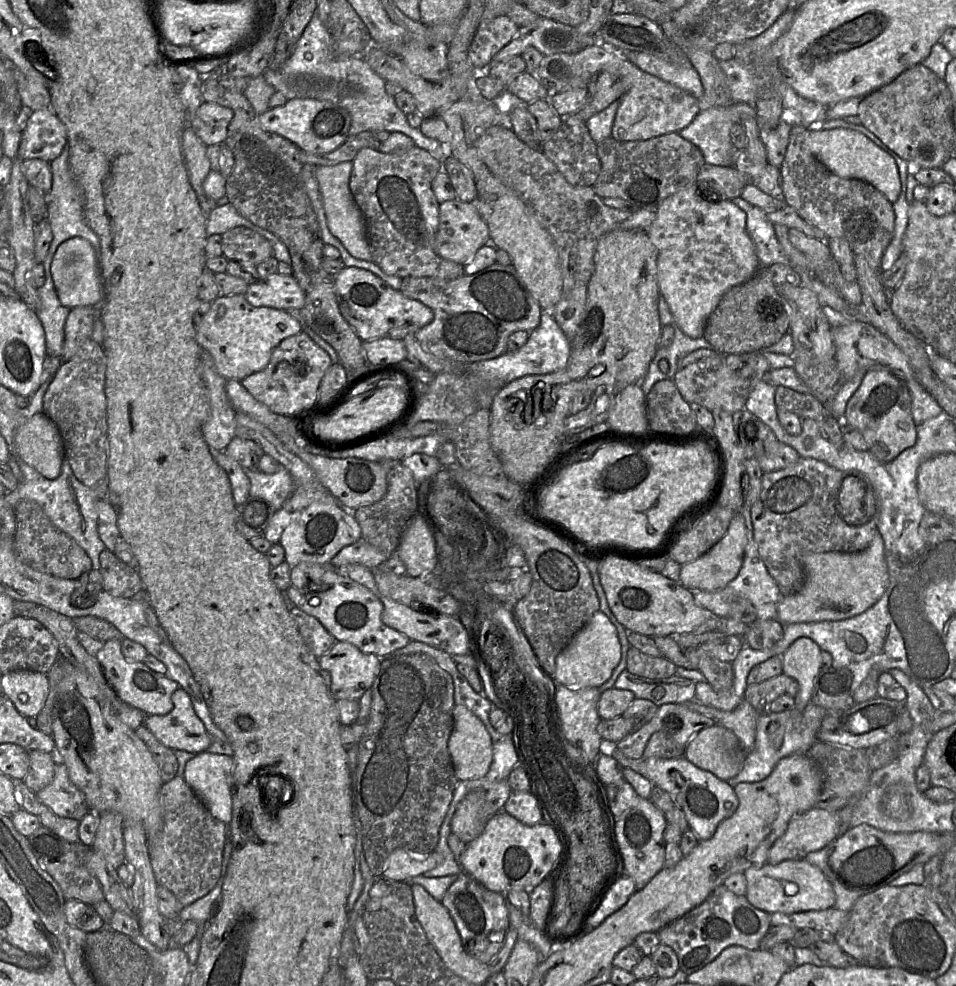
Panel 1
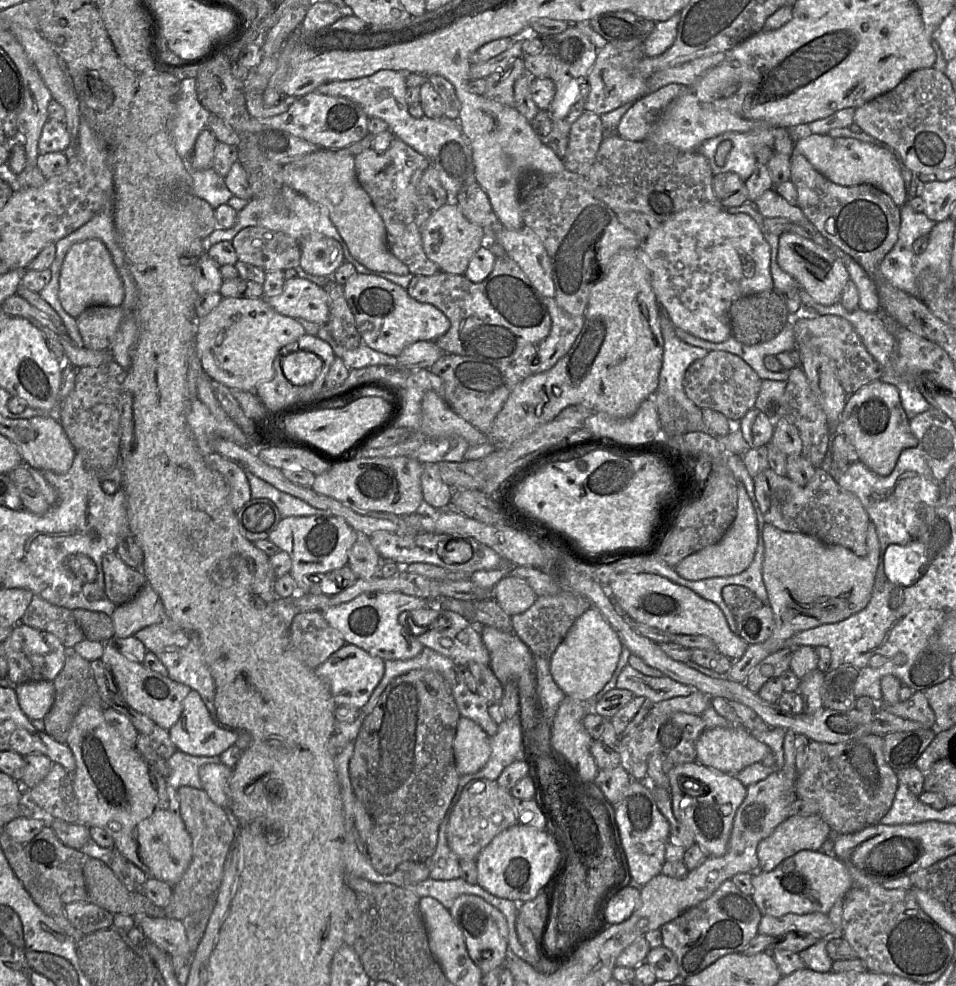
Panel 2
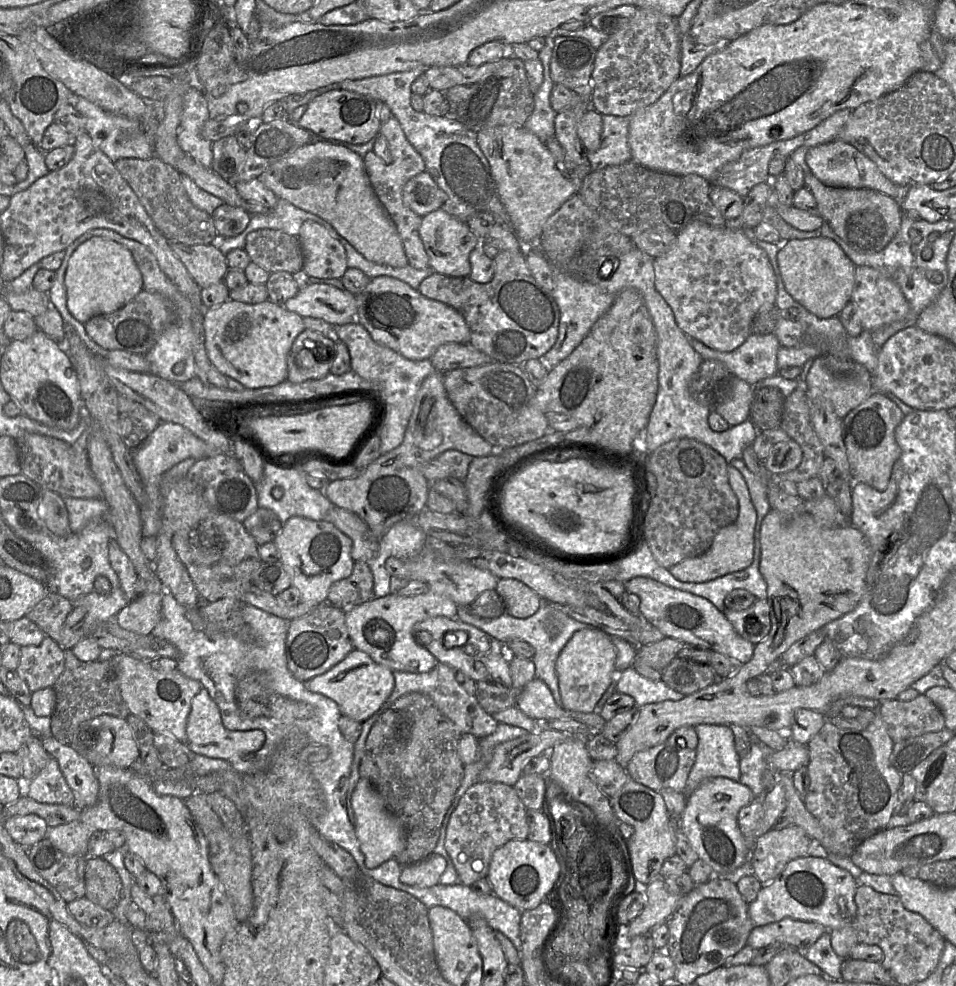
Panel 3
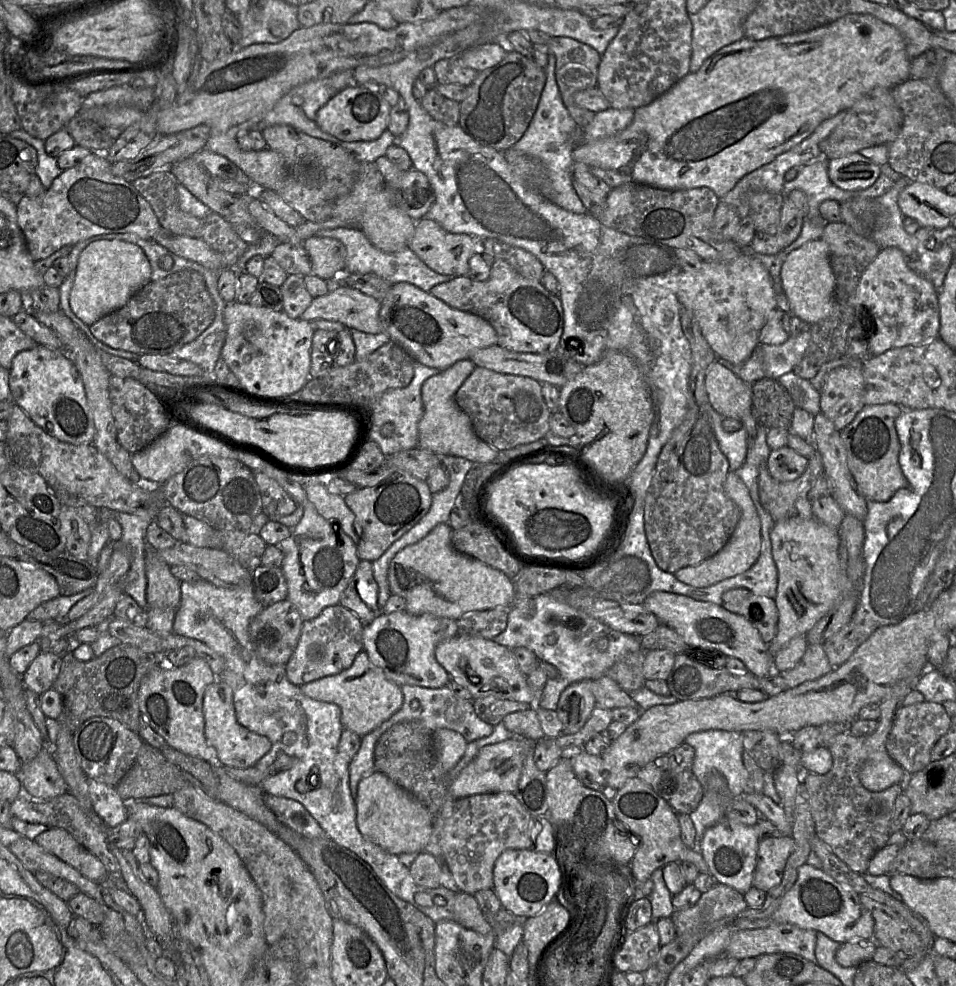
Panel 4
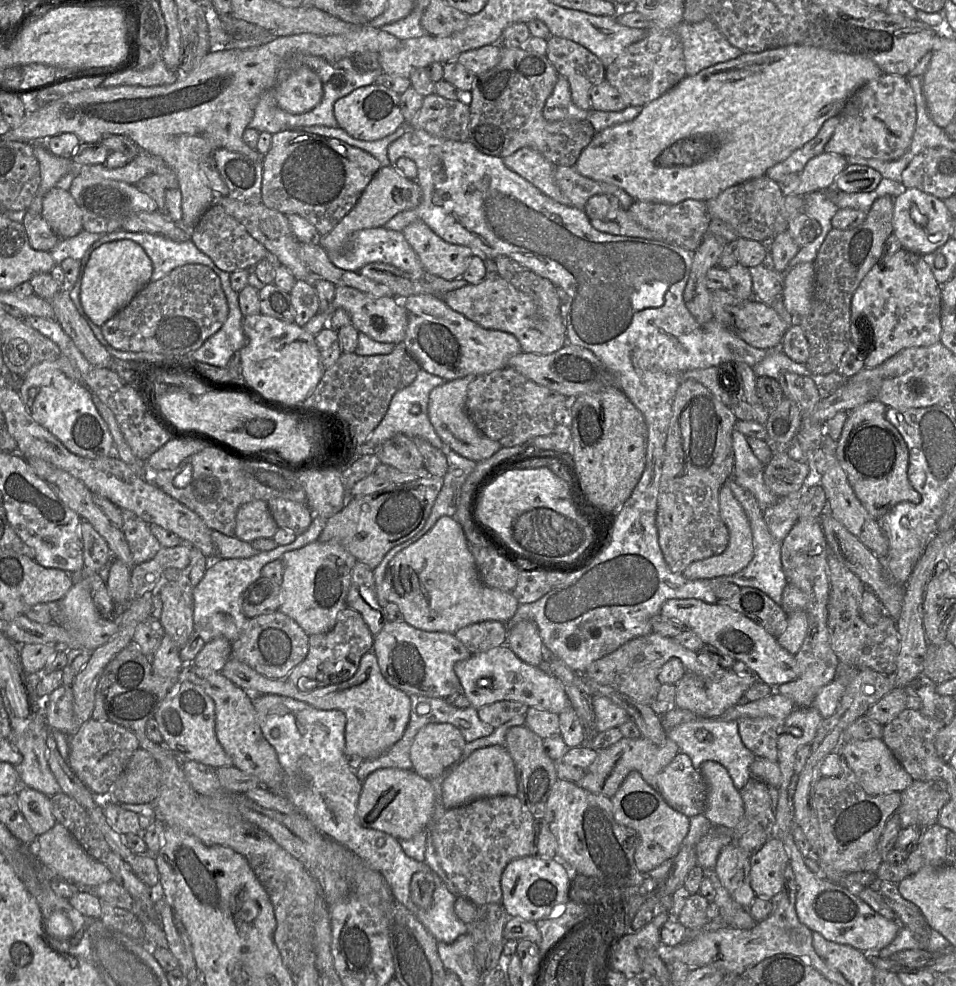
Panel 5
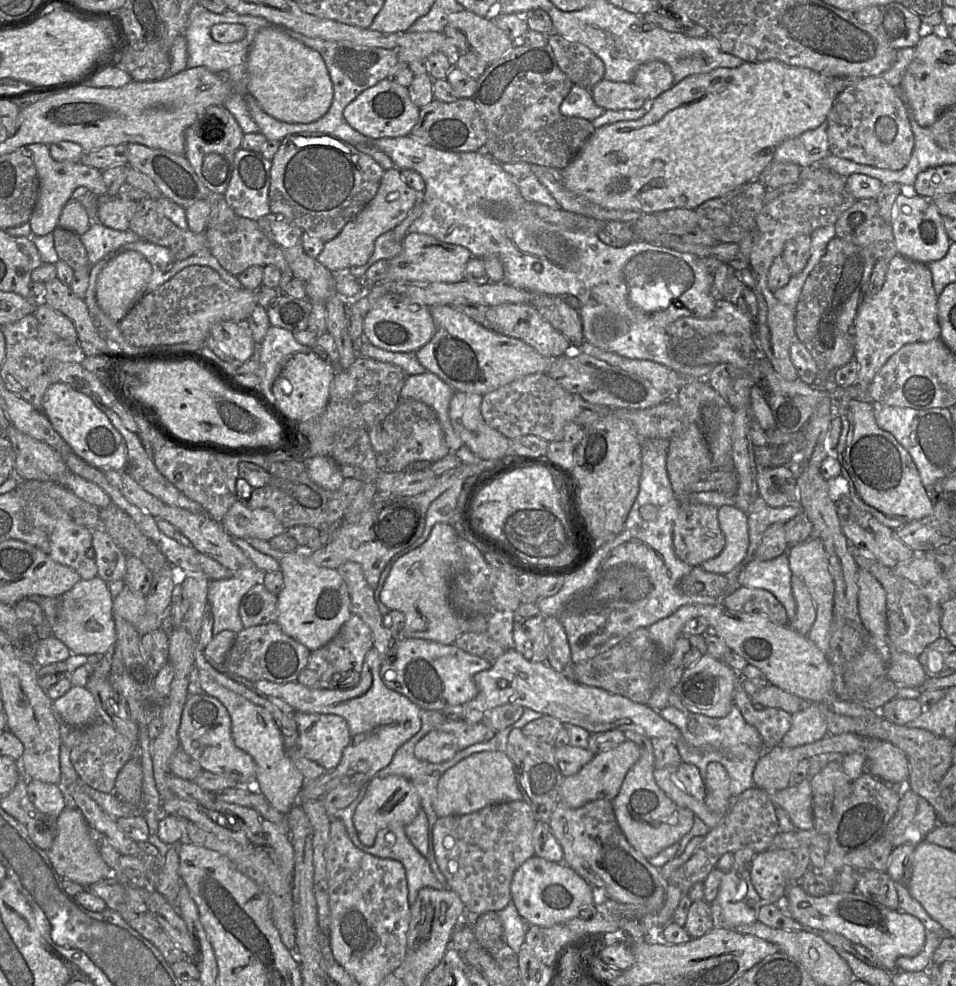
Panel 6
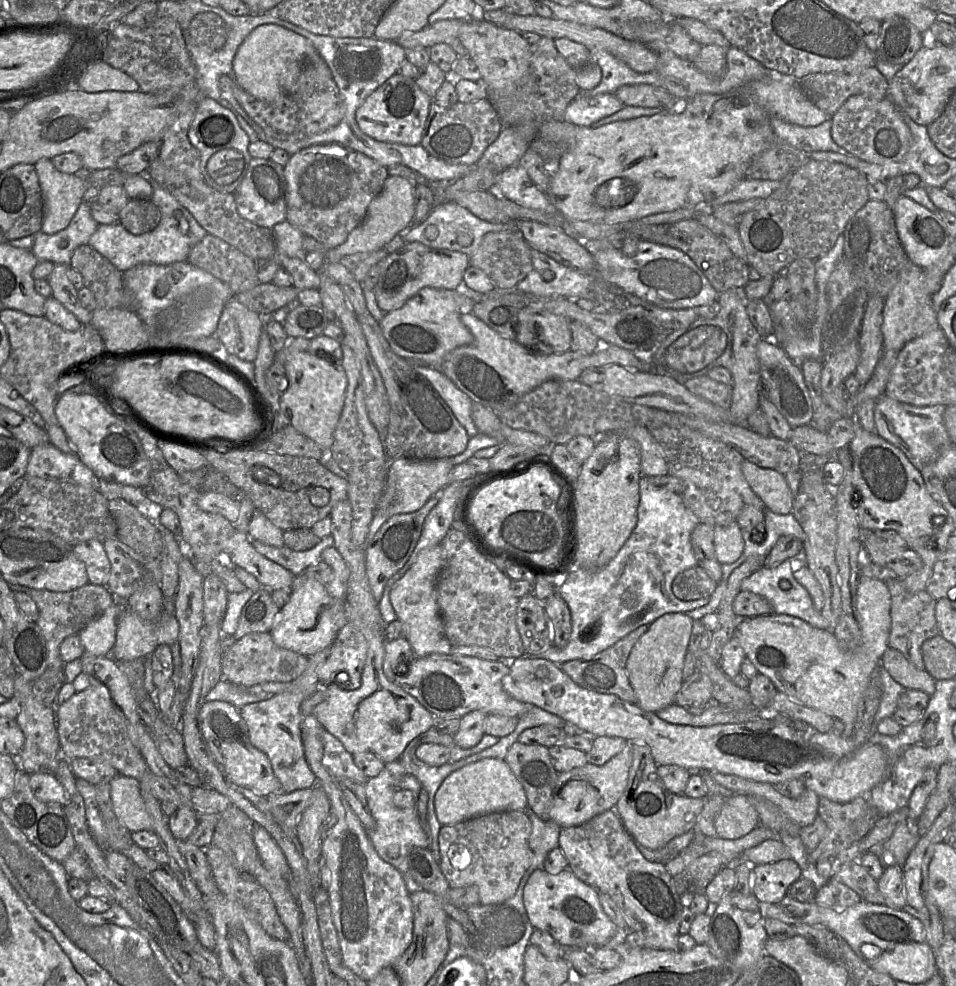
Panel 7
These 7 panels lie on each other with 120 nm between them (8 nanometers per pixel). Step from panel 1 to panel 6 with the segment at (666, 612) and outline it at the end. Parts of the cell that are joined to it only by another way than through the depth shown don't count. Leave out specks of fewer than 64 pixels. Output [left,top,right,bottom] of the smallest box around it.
[648,603,836,708]

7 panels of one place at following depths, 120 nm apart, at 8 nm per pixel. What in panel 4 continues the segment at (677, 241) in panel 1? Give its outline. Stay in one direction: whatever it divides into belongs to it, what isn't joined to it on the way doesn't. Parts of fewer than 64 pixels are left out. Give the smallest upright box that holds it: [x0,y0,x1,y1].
[676,251,777,365]

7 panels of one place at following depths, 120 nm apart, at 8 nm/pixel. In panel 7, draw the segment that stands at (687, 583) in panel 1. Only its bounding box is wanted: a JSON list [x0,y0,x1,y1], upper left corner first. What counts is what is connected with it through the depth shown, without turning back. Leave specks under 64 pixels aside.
[714,520,744,564]

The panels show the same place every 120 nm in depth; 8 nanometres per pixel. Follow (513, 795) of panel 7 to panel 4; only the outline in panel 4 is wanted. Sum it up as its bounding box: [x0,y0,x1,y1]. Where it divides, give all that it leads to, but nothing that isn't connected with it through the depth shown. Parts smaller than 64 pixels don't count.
[448,737,524,800]

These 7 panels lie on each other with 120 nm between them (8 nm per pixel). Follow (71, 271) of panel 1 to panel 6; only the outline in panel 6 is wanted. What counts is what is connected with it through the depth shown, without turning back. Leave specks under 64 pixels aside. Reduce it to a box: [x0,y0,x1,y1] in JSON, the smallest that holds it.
[96,250,152,322]

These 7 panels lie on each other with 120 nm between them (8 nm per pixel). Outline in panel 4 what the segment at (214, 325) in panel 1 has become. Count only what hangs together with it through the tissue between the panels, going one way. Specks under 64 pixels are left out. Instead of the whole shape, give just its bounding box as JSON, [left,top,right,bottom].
[221,301,315,398]

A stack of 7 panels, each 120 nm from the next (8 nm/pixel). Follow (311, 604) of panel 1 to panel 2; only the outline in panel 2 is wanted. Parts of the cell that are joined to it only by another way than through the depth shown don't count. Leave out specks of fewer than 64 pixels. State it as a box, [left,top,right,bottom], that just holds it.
[321,592,442,660]

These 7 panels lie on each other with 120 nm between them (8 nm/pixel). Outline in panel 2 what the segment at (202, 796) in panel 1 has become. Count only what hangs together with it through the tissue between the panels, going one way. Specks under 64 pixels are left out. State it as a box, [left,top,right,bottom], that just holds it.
[199,762,232,808]

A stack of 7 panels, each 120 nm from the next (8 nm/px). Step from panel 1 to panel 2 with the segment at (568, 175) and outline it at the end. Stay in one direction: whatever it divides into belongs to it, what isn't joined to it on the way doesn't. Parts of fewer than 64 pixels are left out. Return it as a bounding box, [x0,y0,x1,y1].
[563,111,605,177]

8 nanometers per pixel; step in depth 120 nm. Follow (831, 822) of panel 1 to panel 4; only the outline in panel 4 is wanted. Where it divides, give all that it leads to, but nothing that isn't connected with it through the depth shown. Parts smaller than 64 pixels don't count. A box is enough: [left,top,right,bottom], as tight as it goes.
[752,835,795,893]

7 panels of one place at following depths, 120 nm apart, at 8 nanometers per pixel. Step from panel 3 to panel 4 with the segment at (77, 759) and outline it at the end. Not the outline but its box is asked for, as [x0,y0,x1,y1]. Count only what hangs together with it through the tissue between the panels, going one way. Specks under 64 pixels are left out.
[88,778,128,828]

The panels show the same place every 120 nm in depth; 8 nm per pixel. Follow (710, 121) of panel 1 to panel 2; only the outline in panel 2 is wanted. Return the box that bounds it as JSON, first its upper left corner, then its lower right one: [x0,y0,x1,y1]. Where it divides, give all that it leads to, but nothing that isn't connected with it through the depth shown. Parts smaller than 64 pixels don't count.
[698,128,774,182]

